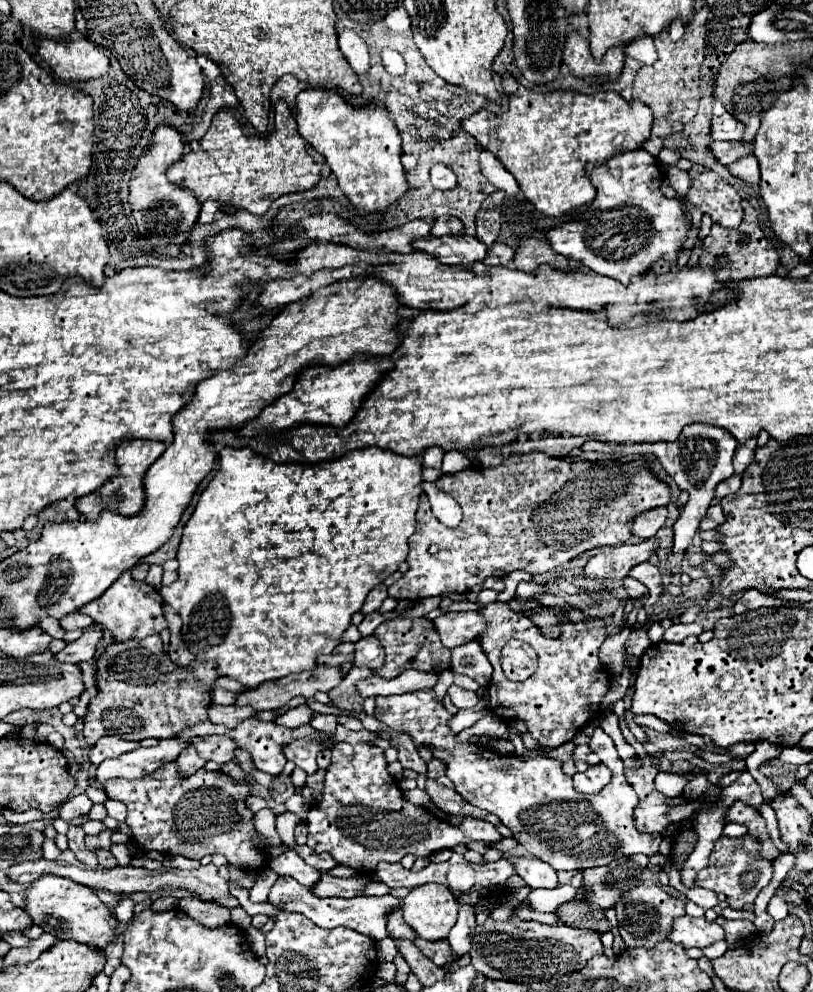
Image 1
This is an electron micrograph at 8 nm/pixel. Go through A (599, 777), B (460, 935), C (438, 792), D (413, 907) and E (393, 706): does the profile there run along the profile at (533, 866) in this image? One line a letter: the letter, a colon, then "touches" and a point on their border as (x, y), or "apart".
A: apart
B: apart
C: apart
D: apart
E: touches (546, 862)

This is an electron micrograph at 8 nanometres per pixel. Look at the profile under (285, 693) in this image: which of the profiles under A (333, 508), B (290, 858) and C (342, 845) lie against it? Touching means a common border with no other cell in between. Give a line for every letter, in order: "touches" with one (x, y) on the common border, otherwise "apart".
A: touches (282, 677)
B: apart
C: apart

